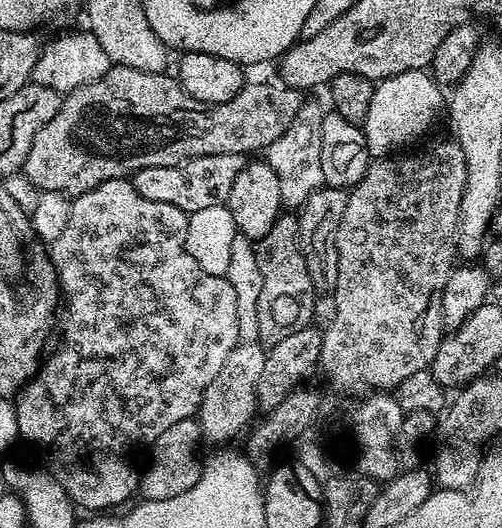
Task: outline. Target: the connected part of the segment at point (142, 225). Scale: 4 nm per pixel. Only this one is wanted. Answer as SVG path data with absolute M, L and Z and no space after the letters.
M118 177L117 179L109 179L105 183L93 187L89 192L74 198L71 201L69 221L65 224L65 229L55 241L50 242L51 262L55 265L58 286L61 290L61 328L58 330L57 336L64 341L64 345L62 349L50 354L40 364L38 373L23 387L21 397L27 401L47 401L51 397L51 391L61 393L61 399L57 400L51 409L52 419L47 415L31 417L28 421L26 418L25 431L26 433L28 431L32 437L44 435L45 441L77 437L77 433L83 437L91 427L91 441L59 441L59 445L57 445L59 451L63 451L63 453L57 453L59 470L54 473L55 477L57 479L62 478L64 486L71 490L71 494L78 497L75 505L80 510L114 510L111 509L115 505L114 499L111 497L103 498L107 493L107 485L123 485L125 496L136 496L141 473L138 468L135 469L127 465L129 460L127 454L139 453L142 450L142 445L144 447L154 445L156 439L165 435L165 431L169 431L169 427L173 427L173 423L181 423L181 419L186 417L195 417L196 405L205 395L209 383L213 383L213 379L217 379L217 375L221 375L221 357L229 359L229 351L233 351L235 346L240 344L239 332L237 331L236 292L227 282L226 276L218 277L217 275L209 275L209 271L201 271L197 259L193 259L193 255L189 255L189 251L185 247L187 219L188 214L182 213L177 207L173 207L173 203L161 203L157 199L145 199L145 195L141 195L130 180Z

